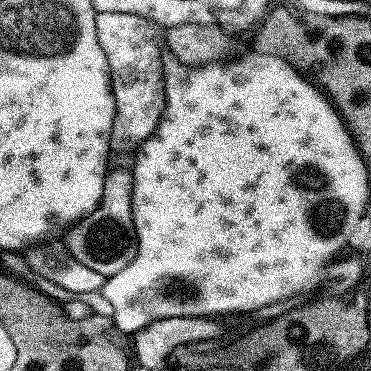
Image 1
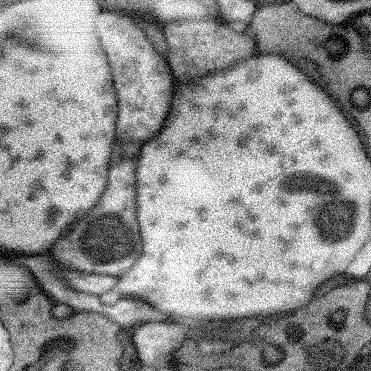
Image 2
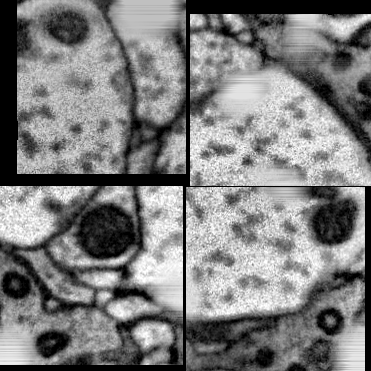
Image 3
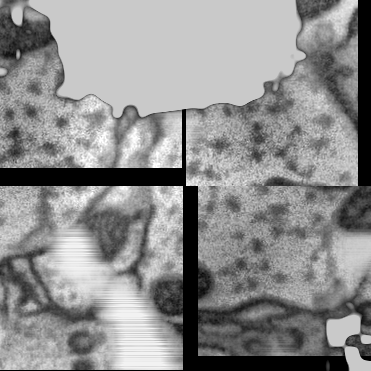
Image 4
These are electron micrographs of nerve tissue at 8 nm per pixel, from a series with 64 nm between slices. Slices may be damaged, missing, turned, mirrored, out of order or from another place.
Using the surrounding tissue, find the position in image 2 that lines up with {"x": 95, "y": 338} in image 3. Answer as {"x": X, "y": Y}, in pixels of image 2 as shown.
{"x": 98, "y": 345}

